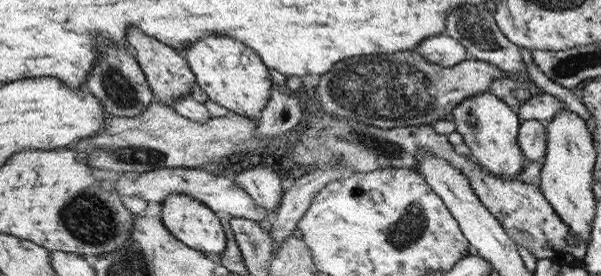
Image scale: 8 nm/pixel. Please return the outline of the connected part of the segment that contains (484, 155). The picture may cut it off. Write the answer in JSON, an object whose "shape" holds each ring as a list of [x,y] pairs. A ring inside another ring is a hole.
{"shape":[[[490,92],[485,94],[471,96],[471,98],[465,99],[457,108],[451,113],[450,120],[455,122],[456,131],[463,136],[463,144],[469,147],[471,152],[471,159],[475,161],[481,168],[487,170],[489,174],[499,176],[501,178],[507,178],[510,180],[517,180],[517,176],[525,170],[523,169],[523,161],[525,154],[520,148],[519,144],[519,130],[522,121],[519,114],[515,109],[512,109],[497,96],[494,96]]]}

